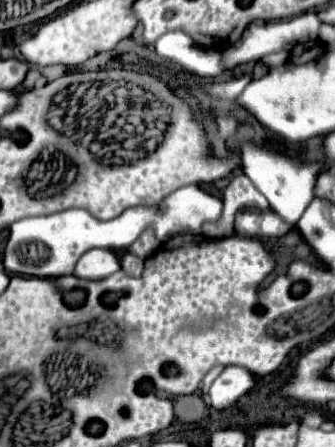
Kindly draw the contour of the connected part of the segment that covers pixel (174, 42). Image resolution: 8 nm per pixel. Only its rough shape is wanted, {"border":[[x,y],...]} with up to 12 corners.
{"border":[[182,31],[164,33],[156,53],[188,73],[225,72],[222,54],[204,49]]}

